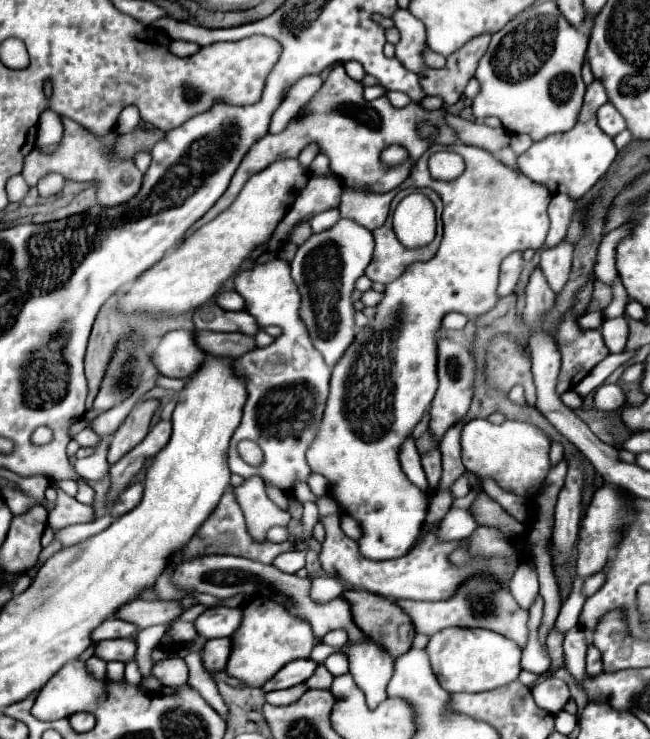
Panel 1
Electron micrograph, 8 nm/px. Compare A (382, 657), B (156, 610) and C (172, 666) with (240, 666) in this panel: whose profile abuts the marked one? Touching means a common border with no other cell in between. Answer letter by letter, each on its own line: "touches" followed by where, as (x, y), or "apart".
A: touches (313, 649)
B: apart
C: apart

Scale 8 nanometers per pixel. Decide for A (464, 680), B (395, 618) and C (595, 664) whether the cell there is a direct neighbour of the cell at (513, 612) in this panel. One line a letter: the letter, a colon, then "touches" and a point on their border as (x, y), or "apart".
A: touches (481, 628)
B: touches (408, 615)
C: apart

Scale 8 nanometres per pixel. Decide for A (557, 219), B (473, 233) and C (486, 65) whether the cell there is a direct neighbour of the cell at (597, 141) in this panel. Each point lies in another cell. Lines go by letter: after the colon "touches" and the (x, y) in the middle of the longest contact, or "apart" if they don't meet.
A: touches (565, 196)
B: touches (536, 182)
C: touches (573, 125)

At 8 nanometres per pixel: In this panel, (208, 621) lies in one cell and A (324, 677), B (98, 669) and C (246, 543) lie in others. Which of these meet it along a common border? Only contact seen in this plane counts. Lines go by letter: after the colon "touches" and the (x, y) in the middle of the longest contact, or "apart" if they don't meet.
A: apart
B: apart
C: apart

